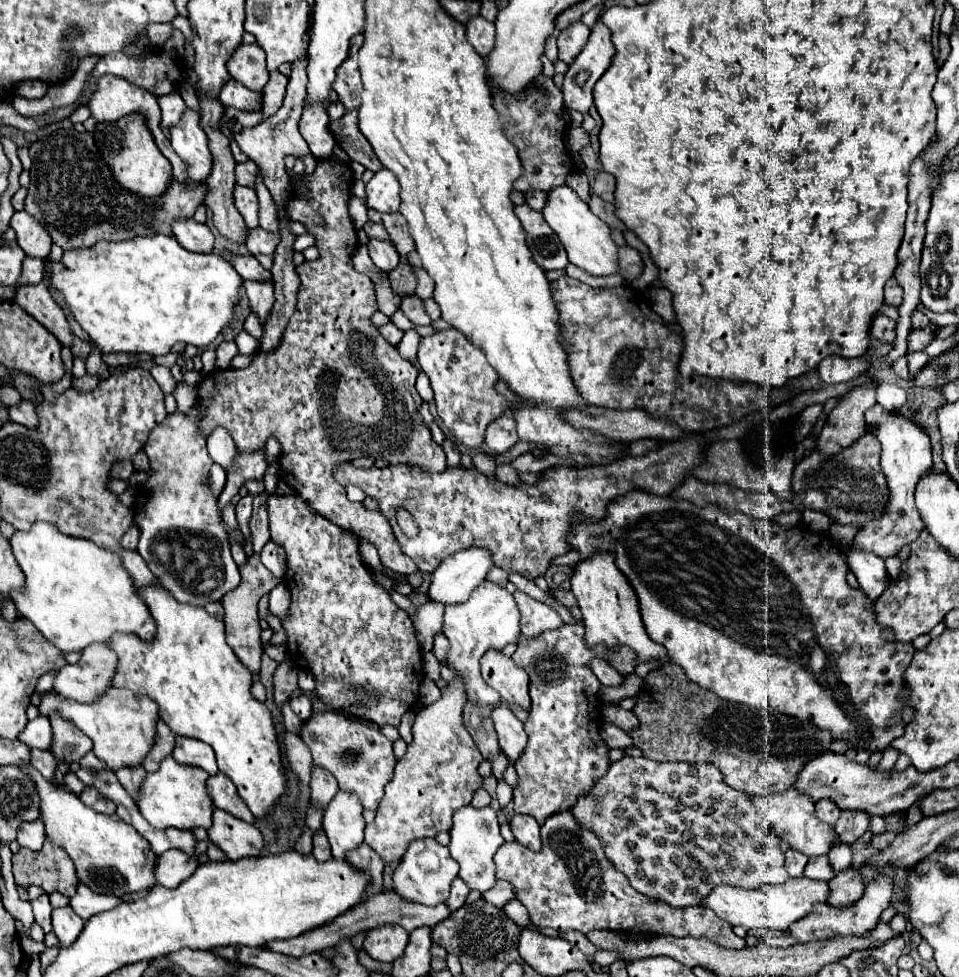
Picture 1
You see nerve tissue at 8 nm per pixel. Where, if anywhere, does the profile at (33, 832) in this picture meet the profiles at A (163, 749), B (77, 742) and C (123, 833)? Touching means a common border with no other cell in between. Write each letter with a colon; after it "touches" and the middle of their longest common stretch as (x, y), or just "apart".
A: apart
B: apart
C: touches (44, 828)

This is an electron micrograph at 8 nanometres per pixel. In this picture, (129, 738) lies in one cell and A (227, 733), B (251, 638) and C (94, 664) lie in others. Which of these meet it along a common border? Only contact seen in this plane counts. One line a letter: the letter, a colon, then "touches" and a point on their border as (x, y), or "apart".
A: touches (140, 695)
B: apart
C: touches (80, 701)

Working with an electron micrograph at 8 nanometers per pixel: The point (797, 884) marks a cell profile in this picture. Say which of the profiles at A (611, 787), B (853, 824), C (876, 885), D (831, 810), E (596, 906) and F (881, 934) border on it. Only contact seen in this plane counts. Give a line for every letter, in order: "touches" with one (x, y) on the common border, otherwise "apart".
A: touches (743, 887)
B: apart
C: touches (806, 915)
D: apart
E: touches (718, 915)
F: apart

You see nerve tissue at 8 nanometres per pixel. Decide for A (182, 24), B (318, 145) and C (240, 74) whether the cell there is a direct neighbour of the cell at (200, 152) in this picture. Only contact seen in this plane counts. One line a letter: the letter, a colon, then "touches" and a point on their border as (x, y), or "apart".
A: apart
B: apart
C: apart

